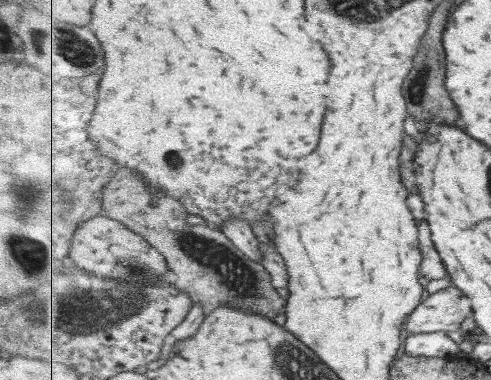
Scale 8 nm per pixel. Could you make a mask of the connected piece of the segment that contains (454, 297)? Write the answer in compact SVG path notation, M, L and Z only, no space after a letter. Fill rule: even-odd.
M454 286L441 289L420 304L403 323L408 336L459 330L461 322L471 314L471 300Z

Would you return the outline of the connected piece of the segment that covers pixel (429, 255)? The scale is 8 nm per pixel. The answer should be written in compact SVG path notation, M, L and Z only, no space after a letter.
M417 220L420 232L420 249L423 256L421 261L421 276L427 280L448 279L448 270L436 249L427 220Z

